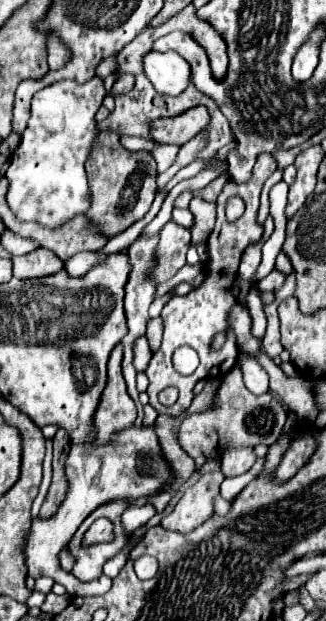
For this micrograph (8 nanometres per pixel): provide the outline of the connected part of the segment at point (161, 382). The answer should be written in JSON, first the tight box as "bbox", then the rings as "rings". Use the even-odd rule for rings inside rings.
{"bbox":[146,153,276,417],"rings":[[[262,153],[258,155],[258,161],[254,165],[254,173],[250,177],[250,181],[246,183],[236,183],[232,177],[228,177],[222,193],[218,195],[216,199],[216,225],[214,225],[214,231],[210,233],[208,237],[208,263],[206,267],[210,267],[206,271],[206,279],[200,287],[196,287],[194,291],[190,291],[188,295],[184,297],[172,297],[164,309],[162,309],[162,319],[164,319],[164,339],[162,339],[162,345],[160,349],[154,353],[148,369],[146,369],[146,375],[150,379],[150,387],[148,387],[148,397],[150,397],[150,405],[158,411],[158,413],[166,413],[170,417],[178,417],[180,413],[184,413],[190,403],[192,403],[192,397],[194,397],[194,383],[198,383],[200,379],[204,377],[210,377],[210,375],[216,375],[216,369],[228,359],[228,371],[232,369],[236,357],[238,357],[238,347],[236,347],[236,337],[232,331],[228,331],[228,311],[232,305],[236,305],[236,299],[234,299],[234,281],[236,281],[236,273],[238,273],[238,263],[240,263],[240,255],[242,251],[250,245],[250,241],[258,241],[262,239],[262,233],[264,229],[256,223],[256,213],[258,213],[258,199],[260,199],[260,191],[262,191],[264,181],[268,179],[272,173],[276,170],[276,161],[272,159],[272,155],[268,153]],[[232,195],[240,195],[246,203],[246,211],[244,215],[234,221],[234,223],[228,223],[226,221],[226,215],[224,215],[224,207],[226,207],[226,201],[232,197]],[[224,331],[226,333],[226,343],[220,347],[220,349],[212,349],[212,341],[214,341],[214,335]],[[182,346],[192,347],[198,355],[200,355],[200,367],[198,371],[194,371],[190,377],[184,377],[180,375],[172,363],[172,356],[174,351],[178,347]],[[166,387],[176,387],[178,389],[178,401],[172,405],[172,407],[164,407],[160,401],[158,401],[158,393]]]}

